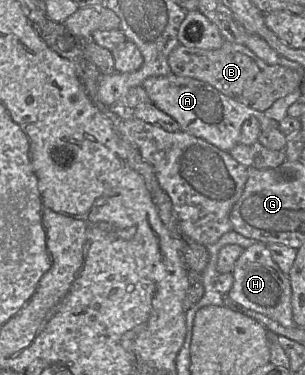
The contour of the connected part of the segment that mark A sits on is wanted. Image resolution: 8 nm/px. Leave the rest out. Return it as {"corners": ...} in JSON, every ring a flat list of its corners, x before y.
{"corners":[[171,73,166,76,152,76,145,79,142,87,148,93,152,103,175,119,181,130,206,140,217,148,228,152,240,143,243,123,255,117,261,130,279,128,279,122,267,118,264,112,252,109,219,92,213,86,190,77]]}

